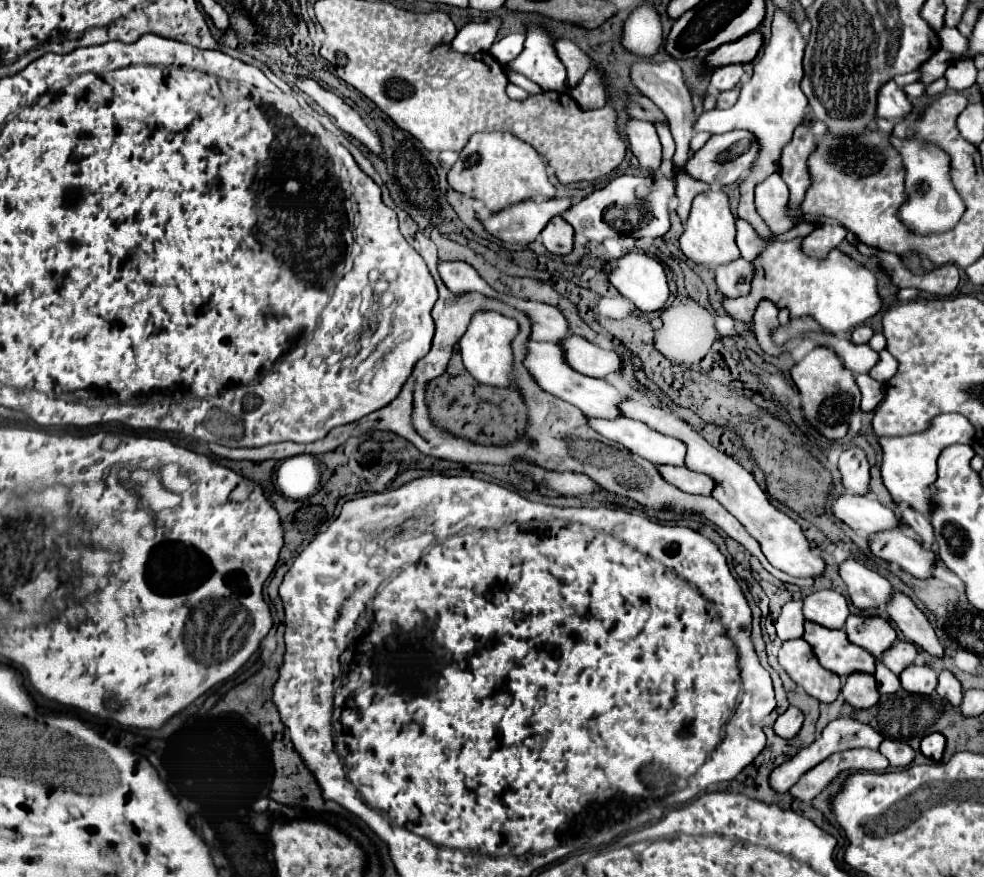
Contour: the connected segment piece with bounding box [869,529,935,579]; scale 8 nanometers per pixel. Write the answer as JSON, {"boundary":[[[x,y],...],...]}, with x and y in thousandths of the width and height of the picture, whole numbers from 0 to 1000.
{"boundary":[[[914,603],[893,605],[893,610],[883,612],[883,626],[889,635],[901,642],[912,642],[918,651],[932,660],[946,658],[950,633],[938,626],[930,615],[918,610]]]}

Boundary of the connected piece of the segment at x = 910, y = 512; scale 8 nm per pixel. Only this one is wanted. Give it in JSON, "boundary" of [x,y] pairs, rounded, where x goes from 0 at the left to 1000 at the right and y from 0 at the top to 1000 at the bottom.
{"boundary":[[[922,578],[922,580],[918,580],[918,594],[930,603],[930,608],[938,615],[940,621],[948,621],[948,601],[946,601],[944,590],[930,585],[930,580]]]}

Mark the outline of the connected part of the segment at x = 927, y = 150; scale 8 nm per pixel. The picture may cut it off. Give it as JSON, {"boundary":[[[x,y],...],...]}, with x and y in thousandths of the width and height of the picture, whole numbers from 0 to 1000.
{"boundary":[[[910,158],[908,165],[918,177],[920,188],[920,216],[924,222],[924,229],[914,238],[914,250],[928,261],[930,266],[956,266],[971,259],[971,254],[977,250],[981,234],[977,225],[973,222],[966,204],[964,204],[964,179],[938,161],[914,161]]]}

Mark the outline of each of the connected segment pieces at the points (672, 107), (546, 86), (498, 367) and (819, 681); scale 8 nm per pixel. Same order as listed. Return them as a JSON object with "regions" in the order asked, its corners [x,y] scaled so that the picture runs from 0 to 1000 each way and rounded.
{"regions":[[[[649,67],[645,72],[641,72],[639,76],[639,88],[641,88],[641,95],[655,108],[660,111],[674,129],[676,133],[680,136],[680,143],[682,143],[682,152],[684,152],[684,158],[688,163],[688,172],[684,177],[684,186],[686,188],[694,188],[700,179],[700,161],[702,156],[706,154],[704,149],[704,115],[702,115],[702,106],[700,101],[696,99],[696,92],[694,92],[694,83],[692,83],[692,76],[688,74],[688,70],[684,67],[676,67],[676,70],[662,70],[662,67]]],[[[538,29],[536,44],[534,44],[534,58],[515,72],[515,81],[523,81],[534,86],[536,90],[550,97],[552,104],[574,104],[574,76],[564,63],[564,56],[560,54],[560,42],[554,33]]],[[[485,357],[479,366],[479,373],[468,387],[468,405],[471,405],[471,416],[473,421],[493,439],[503,439],[503,441],[519,441],[517,439],[517,421],[521,414],[521,403],[519,403],[519,387],[525,380],[525,366],[511,361],[507,357]]],[[[816,729],[798,731],[792,740],[792,756],[810,781],[814,781],[834,802],[847,802],[855,790],[853,770],[838,765],[832,758],[822,733]]]]}

